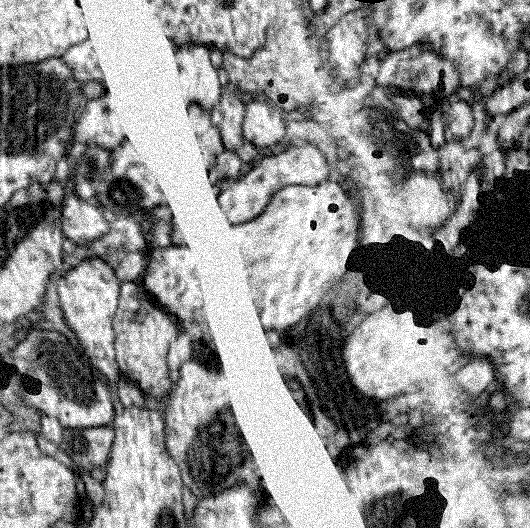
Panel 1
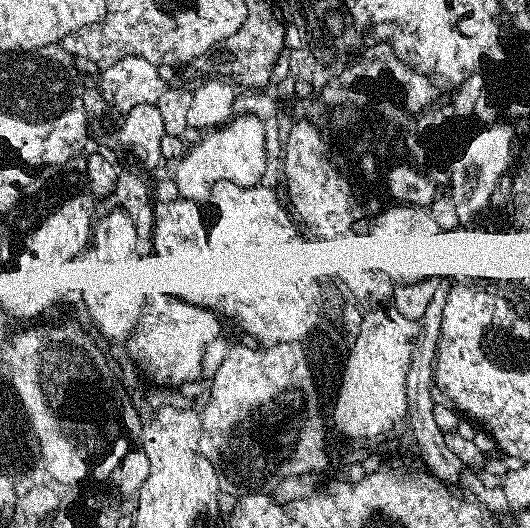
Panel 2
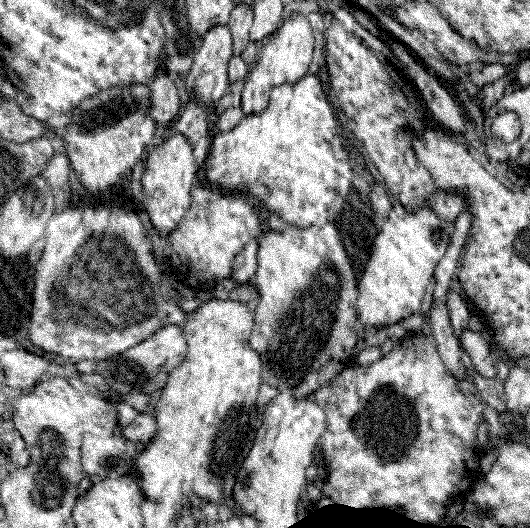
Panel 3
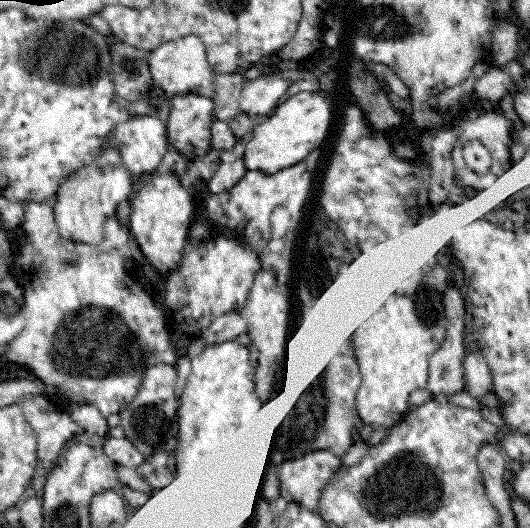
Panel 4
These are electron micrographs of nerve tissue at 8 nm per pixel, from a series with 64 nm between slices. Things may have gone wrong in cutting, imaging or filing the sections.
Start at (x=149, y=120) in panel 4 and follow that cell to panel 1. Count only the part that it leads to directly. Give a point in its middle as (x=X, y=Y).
(x=83, y=222)

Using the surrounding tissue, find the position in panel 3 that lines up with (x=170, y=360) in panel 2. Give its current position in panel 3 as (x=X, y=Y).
(x=211, y=262)

